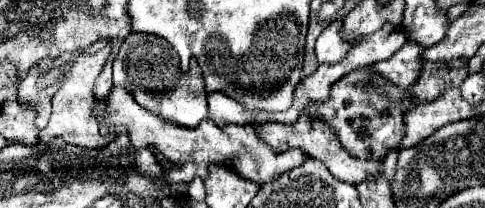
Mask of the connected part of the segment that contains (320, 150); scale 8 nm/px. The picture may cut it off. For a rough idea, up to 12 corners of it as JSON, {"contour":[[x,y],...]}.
{"contour":[[300,114],[294,126],[258,126],[274,152],[302,148],[332,176],[358,184],[382,160],[352,158],[332,126]]}

